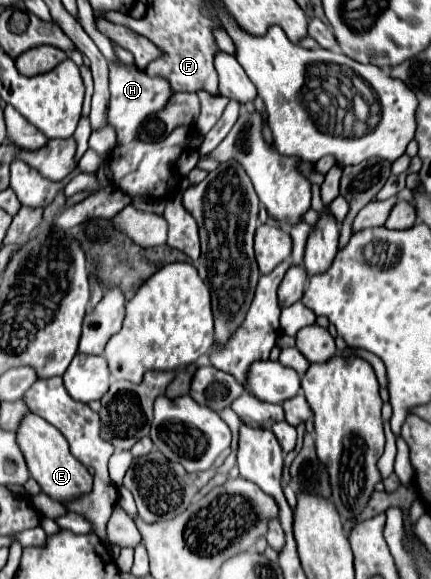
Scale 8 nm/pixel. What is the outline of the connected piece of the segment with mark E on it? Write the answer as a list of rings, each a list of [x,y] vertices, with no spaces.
[[[35,414],[25,416],[25,420],[21,422],[21,426],[17,430],[17,444],[27,460],[27,468],[31,472],[31,476],[39,482],[41,490],[47,496],[51,496],[53,500],[67,504],[69,500],[75,500],[77,496],[85,496],[85,492],[89,492],[89,488],[93,488],[93,476],[79,460],[75,460],[71,456],[65,436],[55,426],[45,422],[43,418],[39,418]]]

